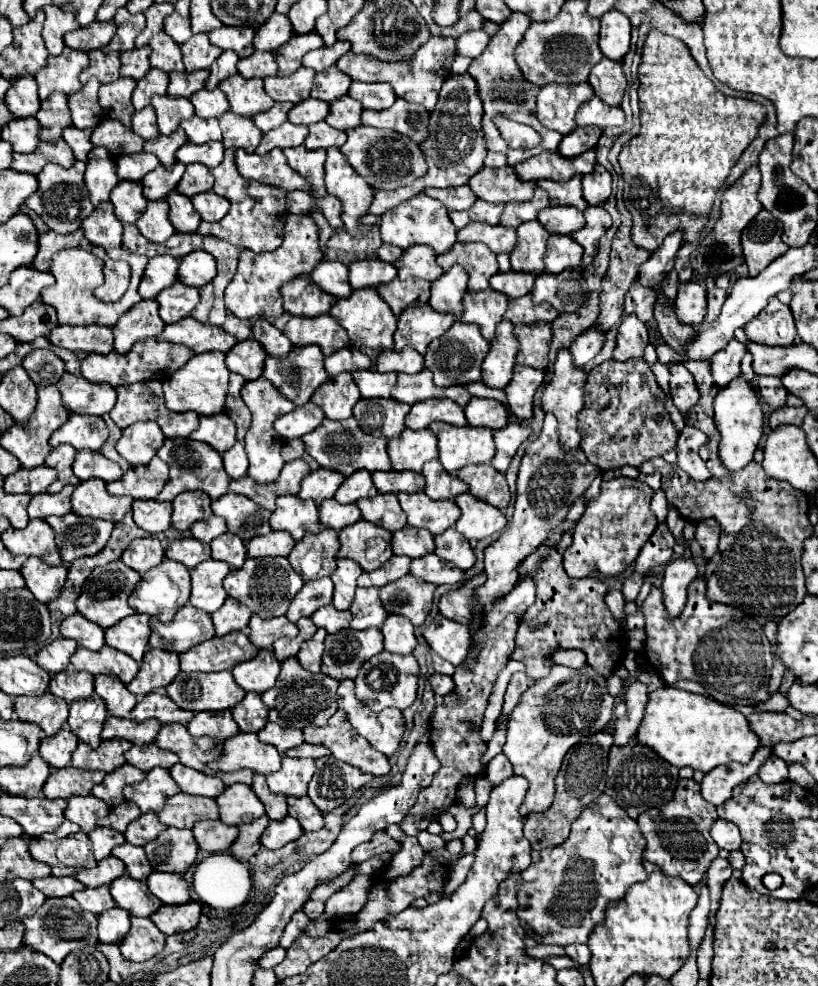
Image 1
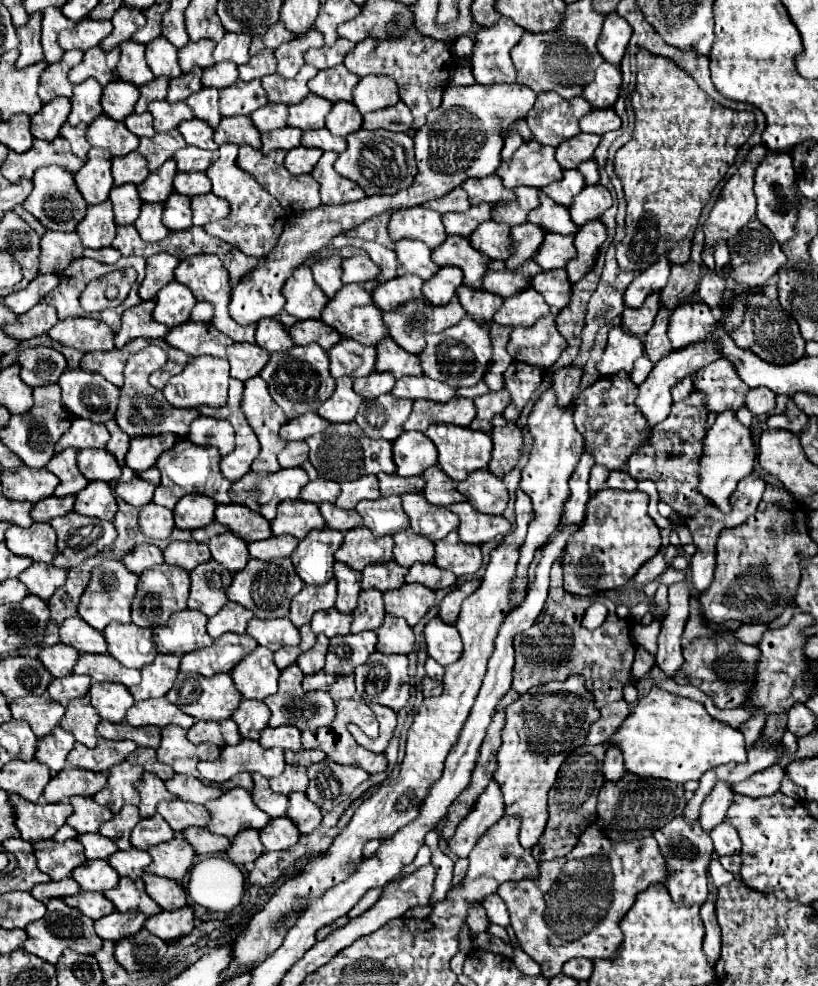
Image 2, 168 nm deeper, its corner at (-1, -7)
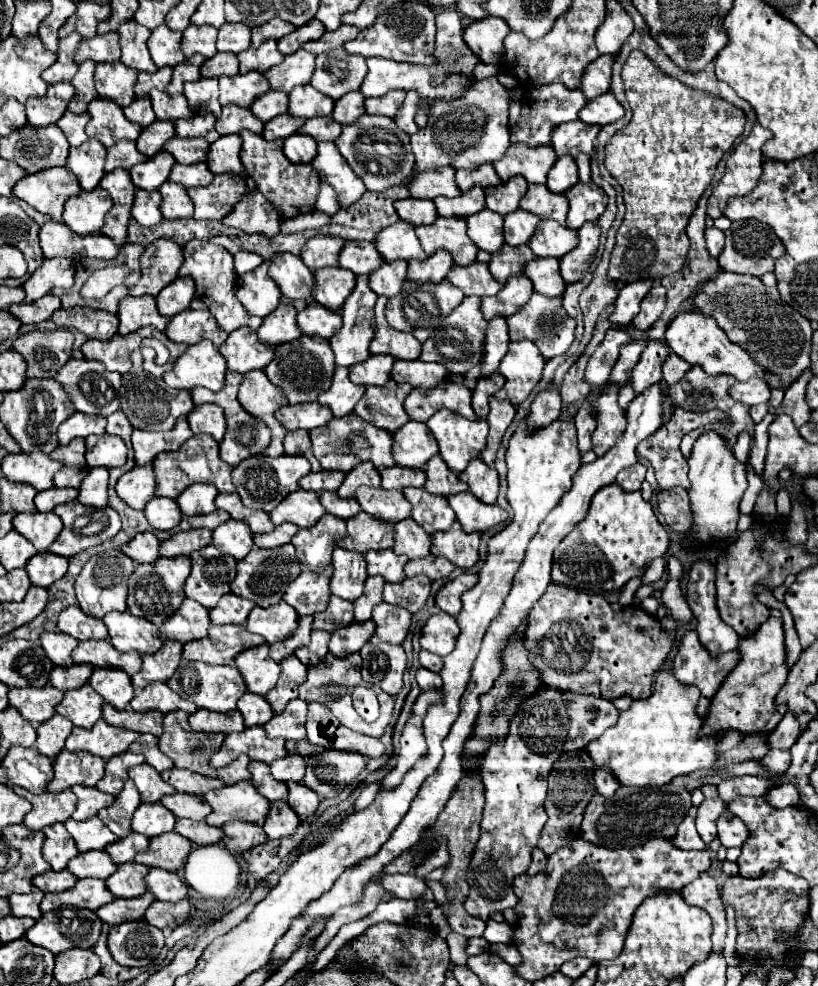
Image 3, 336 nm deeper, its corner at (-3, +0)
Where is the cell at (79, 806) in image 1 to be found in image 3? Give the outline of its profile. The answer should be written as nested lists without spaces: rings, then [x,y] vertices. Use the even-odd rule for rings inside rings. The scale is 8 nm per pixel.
[[[75,785],[71,789],[77,795],[77,809],[73,813],[75,821],[85,821],[89,817],[95,817],[99,813],[99,809],[111,805],[111,801],[115,797],[97,791],[95,787],[83,787],[83,785]]]

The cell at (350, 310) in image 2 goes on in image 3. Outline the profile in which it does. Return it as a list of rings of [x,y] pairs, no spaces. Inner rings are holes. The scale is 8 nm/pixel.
[[[341,267],[319,269],[315,271],[317,285],[313,291],[313,299],[335,313],[341,313],[343,301],[347,301],[347,297],[355,289],[355,279],[355,273]]]

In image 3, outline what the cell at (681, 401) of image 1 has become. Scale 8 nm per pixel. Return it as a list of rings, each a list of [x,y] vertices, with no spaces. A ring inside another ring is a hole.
[[[671,355],[665,365],[663,365],[663,381],[667,387],[675,385],[679,379],[685,377],[685,373],[691,369],[691,365],[687,365],[687,361],[683,361],[677,355]]]

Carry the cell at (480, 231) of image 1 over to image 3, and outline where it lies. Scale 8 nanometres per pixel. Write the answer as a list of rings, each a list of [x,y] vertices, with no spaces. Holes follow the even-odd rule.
[[[483,209],[483,211],[467,217],[467,235],[479,249],[493,255],[505,243],[503,217],[499,217],[499,213],[491,213],[491,209]]]

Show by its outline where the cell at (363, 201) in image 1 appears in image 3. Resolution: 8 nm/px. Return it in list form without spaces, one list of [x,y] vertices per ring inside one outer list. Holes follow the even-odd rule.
[[[319,143],[317,157],[311,161],[311,167],[319,173],[319,177],[329,183],[337,193],[343,209],[365,193],[363,179],[355,177],[355,173],[349,169],[349,165],[343,161],[341,153],[333,143]]]

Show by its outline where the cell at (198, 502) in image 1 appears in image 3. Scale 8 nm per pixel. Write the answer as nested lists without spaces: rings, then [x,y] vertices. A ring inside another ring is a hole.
[[[199,483],[199,485],[191,485],[187,487],[179,497],[177,503],[181,507],[181,513],[185,517],[193,517],[193,515],[205,515],[211,513],[215,509],[215,497],[217,497],[217,489],[215,485],[207,485],[207,483]]]

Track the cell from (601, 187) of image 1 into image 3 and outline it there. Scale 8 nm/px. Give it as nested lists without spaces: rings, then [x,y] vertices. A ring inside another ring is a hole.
[[[577,183],[567,189],[565,197],[569,199],[567,227],[579,229],[587,221],[597,221],[599,215],[607,209],[607,195],[595,183]]]

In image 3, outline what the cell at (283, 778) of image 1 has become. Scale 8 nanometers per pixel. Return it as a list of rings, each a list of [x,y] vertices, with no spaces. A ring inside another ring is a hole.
[[[287,755],[285,759],[271,763],[271,775],[283,783],[287,781],[299,783],[303,779],[303,773],[305,773],[305,759],[301,755]]]

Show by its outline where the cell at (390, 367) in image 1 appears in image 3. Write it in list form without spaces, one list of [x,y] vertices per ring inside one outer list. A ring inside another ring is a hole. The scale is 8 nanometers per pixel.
[[[379,297],[375,305],[375,337],[369,345],[371,355],[391,355],[403,361],[415,361],[421,355],[421,343],[411,335],[391,329],[385,321],[387,297]]]

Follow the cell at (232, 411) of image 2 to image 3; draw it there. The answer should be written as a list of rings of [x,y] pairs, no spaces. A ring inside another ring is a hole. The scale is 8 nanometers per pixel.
[[[227,371],[225,387],[223,387],[221,391],[213,393],[213,391],[207,391],[207,389],[203,389],[203,387],[191,389],[191,397],[193,397],[193,403],[195,403],[195,405],[215,403],[215,405],[219,405],[219,407],[225,411],[225,417],[227,417],[227,433],[225,433],[225,439],[221,441],[221,457],[223,457],[225,463],[229,463],[229,465],[233,465],[233,467],[239,465],[239,463],[241,463],[243,459],[247,459],[247,457],[253,457],[253,455],[263,453],[263,451],[267,449],[267,445],[269,445],[269,439],[271,439],[269,429],[267,429],[261,421],[257,421],[255,417],[251,417],[251,415],[241,407],[241,403],[237,401],[237,389],[239,389],[241,381],[243,381],[243,375],[239,375],[239,373],[235,373],[235,371]]]

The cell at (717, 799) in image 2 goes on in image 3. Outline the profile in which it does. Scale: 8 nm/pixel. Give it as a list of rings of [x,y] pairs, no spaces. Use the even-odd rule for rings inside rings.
[[[721,797],[705,799],[699,805],[699,809],[697,809],[697,831],[699,831],[699,835],[705,843],[711,843],[717,837],[715,823],[721,817],[723,811],[725,811],[725,805],[723,805]]]

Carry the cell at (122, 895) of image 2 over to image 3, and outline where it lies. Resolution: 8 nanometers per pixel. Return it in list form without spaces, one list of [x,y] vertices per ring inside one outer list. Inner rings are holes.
[[[129,861],[125,865],[119,865],[117,871],[105,879],[105,885],[117,899],[141,897],[147,891],[147,883],[145,883],[147,871],[149,867]]]

